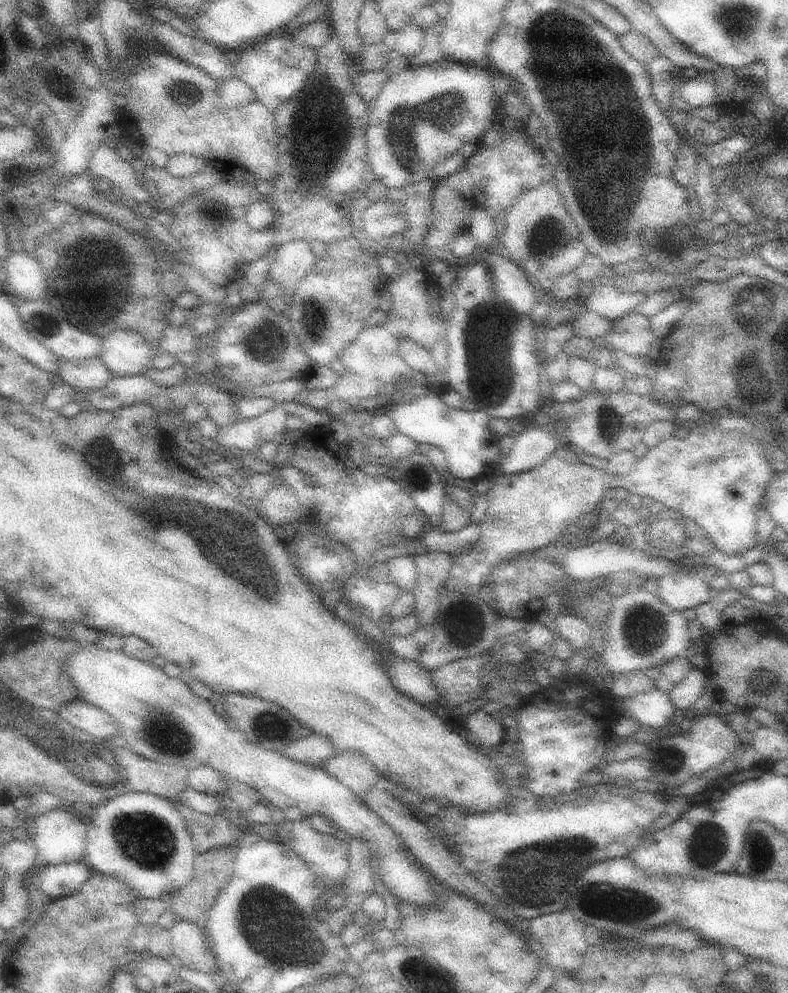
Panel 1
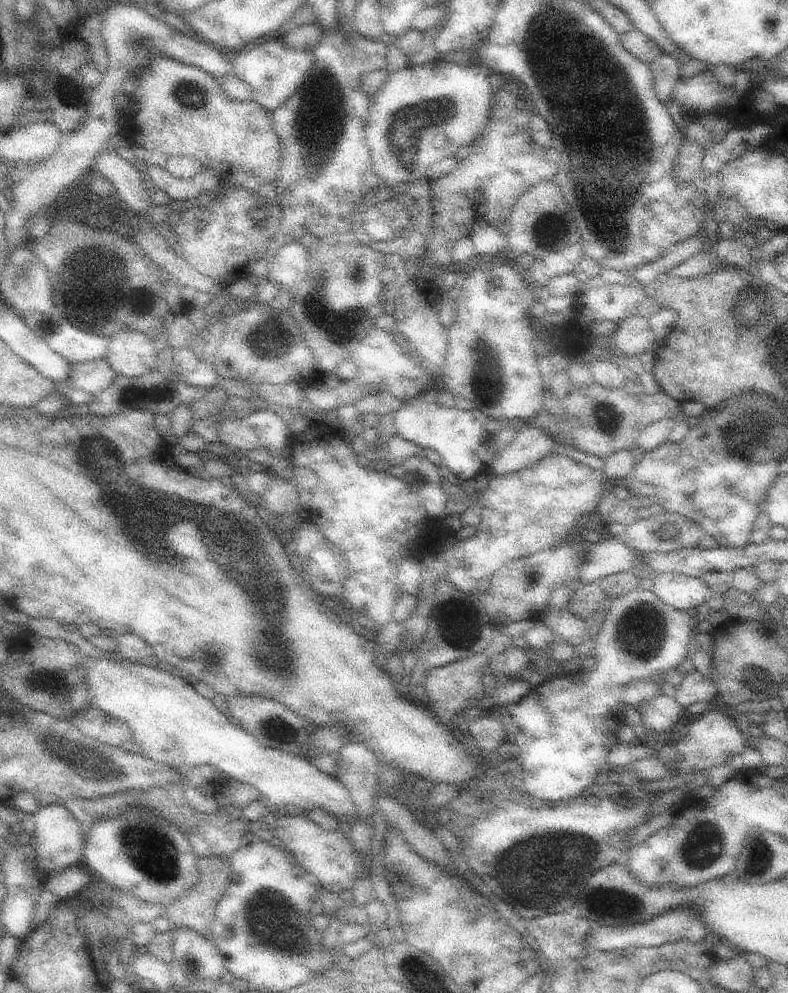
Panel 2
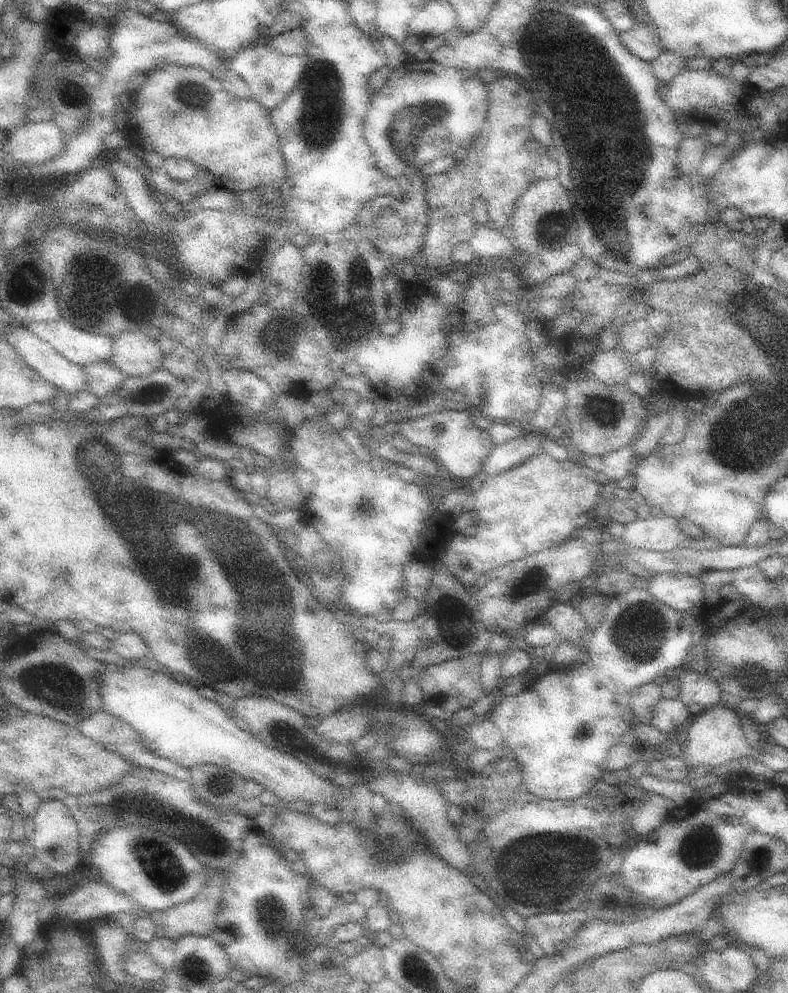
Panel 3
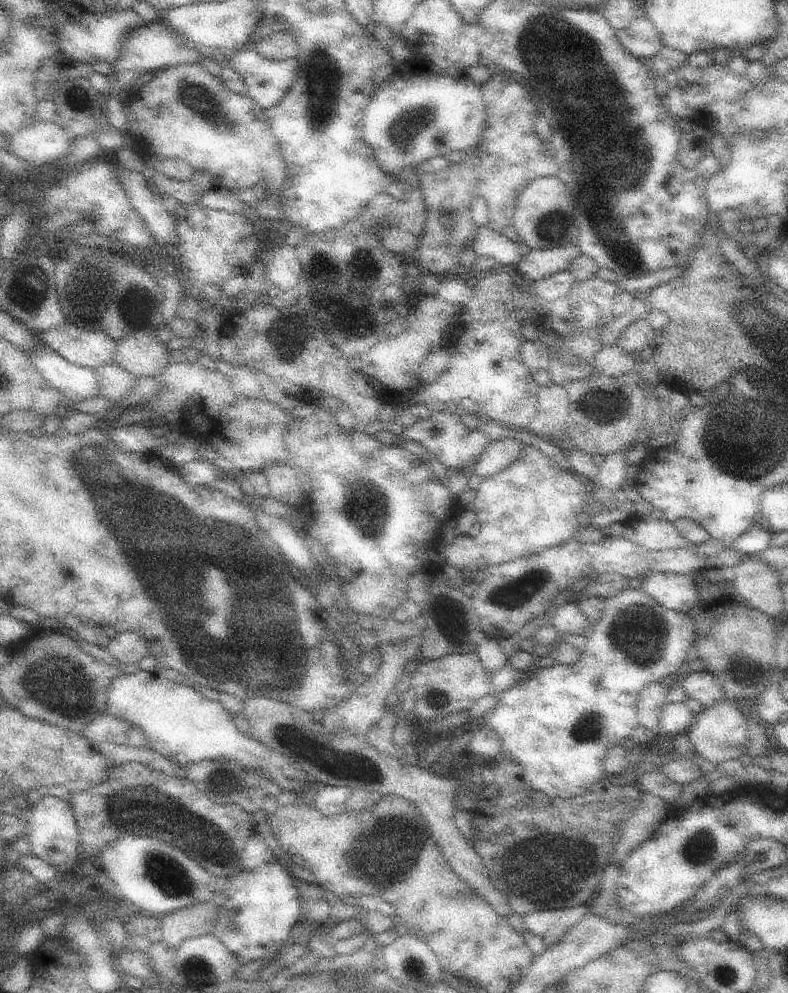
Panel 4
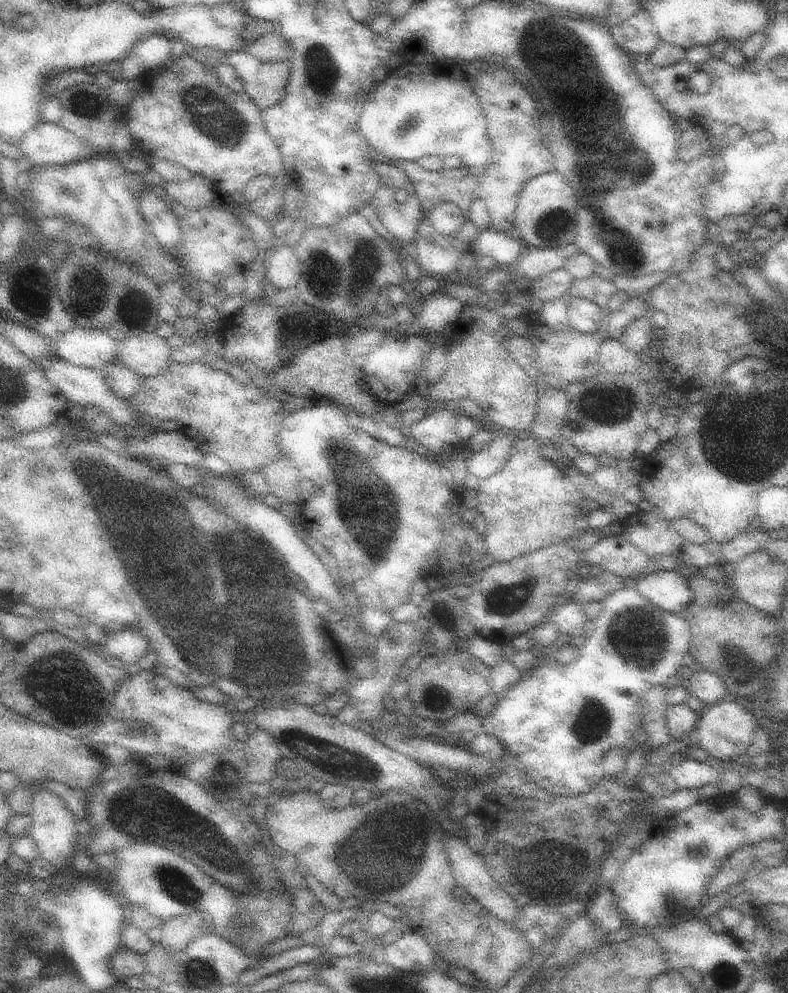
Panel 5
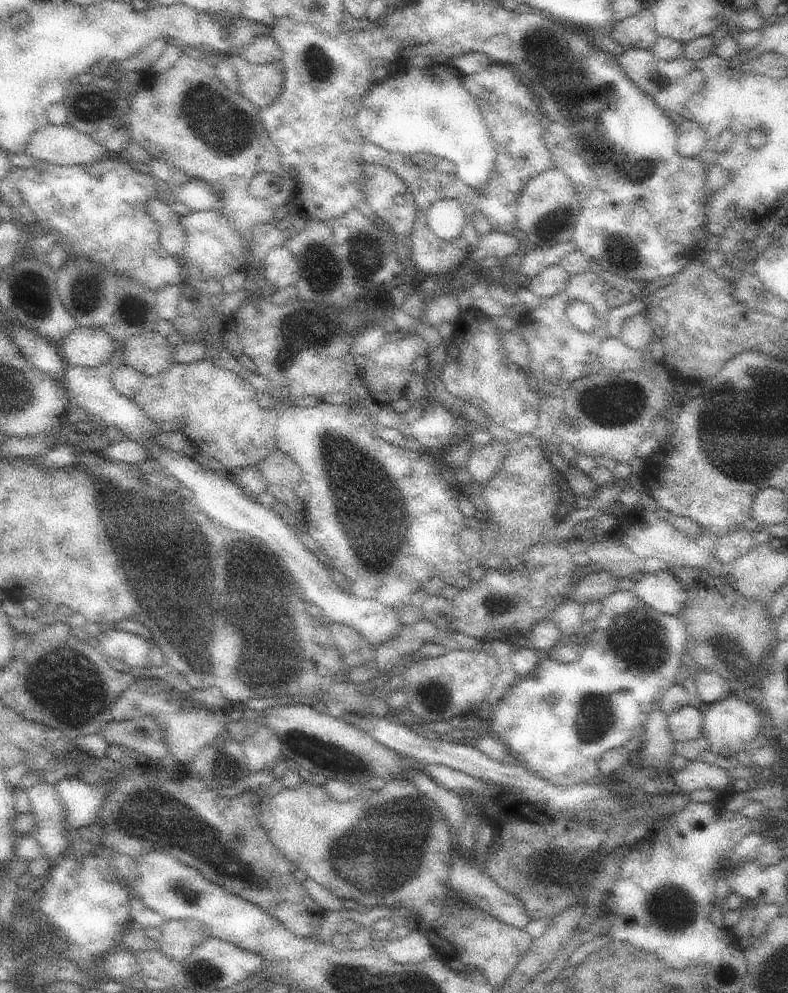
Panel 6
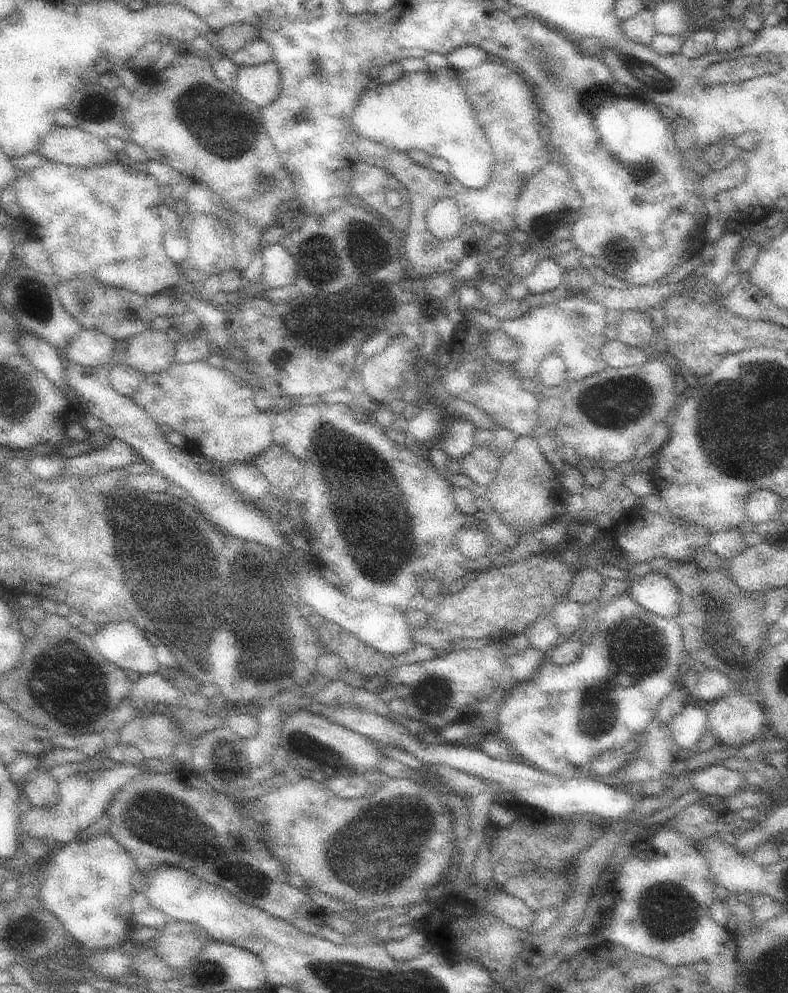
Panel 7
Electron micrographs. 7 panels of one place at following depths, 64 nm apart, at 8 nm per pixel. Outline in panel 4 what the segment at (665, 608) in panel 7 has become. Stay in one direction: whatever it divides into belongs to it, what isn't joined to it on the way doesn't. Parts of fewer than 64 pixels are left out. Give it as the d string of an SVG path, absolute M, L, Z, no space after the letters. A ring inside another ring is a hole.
M653 572L649 578L643 580L641 590L647 592L657 604L663 608L687 614L689 610L701 604L701 594L697 586L697 578L675 574L675 572Z

